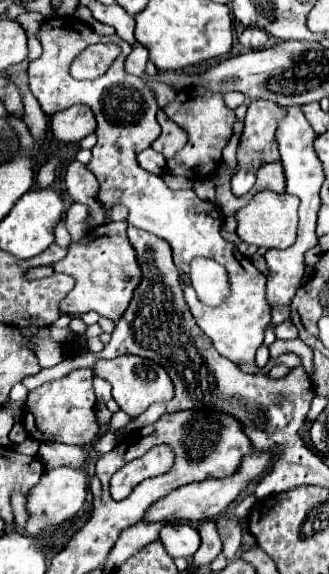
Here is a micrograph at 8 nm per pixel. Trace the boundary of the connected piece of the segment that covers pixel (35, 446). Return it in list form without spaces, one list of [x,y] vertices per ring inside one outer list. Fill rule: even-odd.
[[[28,437],[26,441],[23,441],[22,443],[16,445],[16,451],[28,455],[31,457],[36,457],[38,454],[38,450],[40,447],[40,442],[36,441],[36,439],[32,439],[32,437]]]

